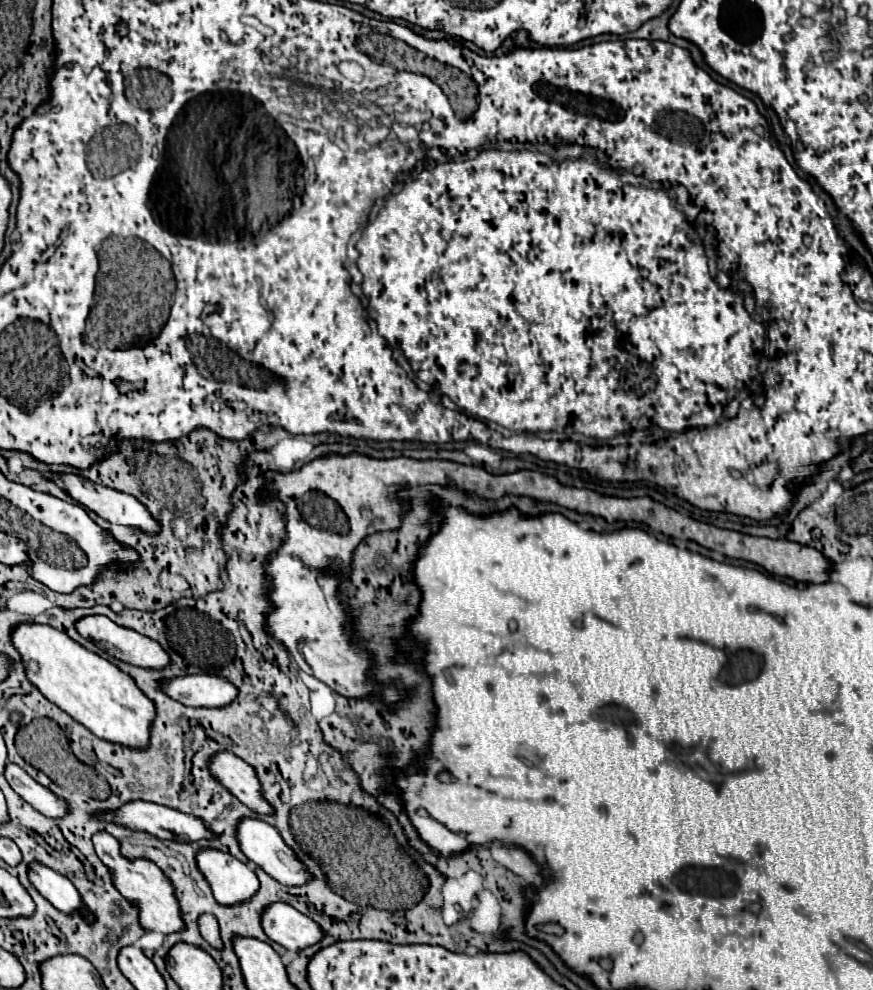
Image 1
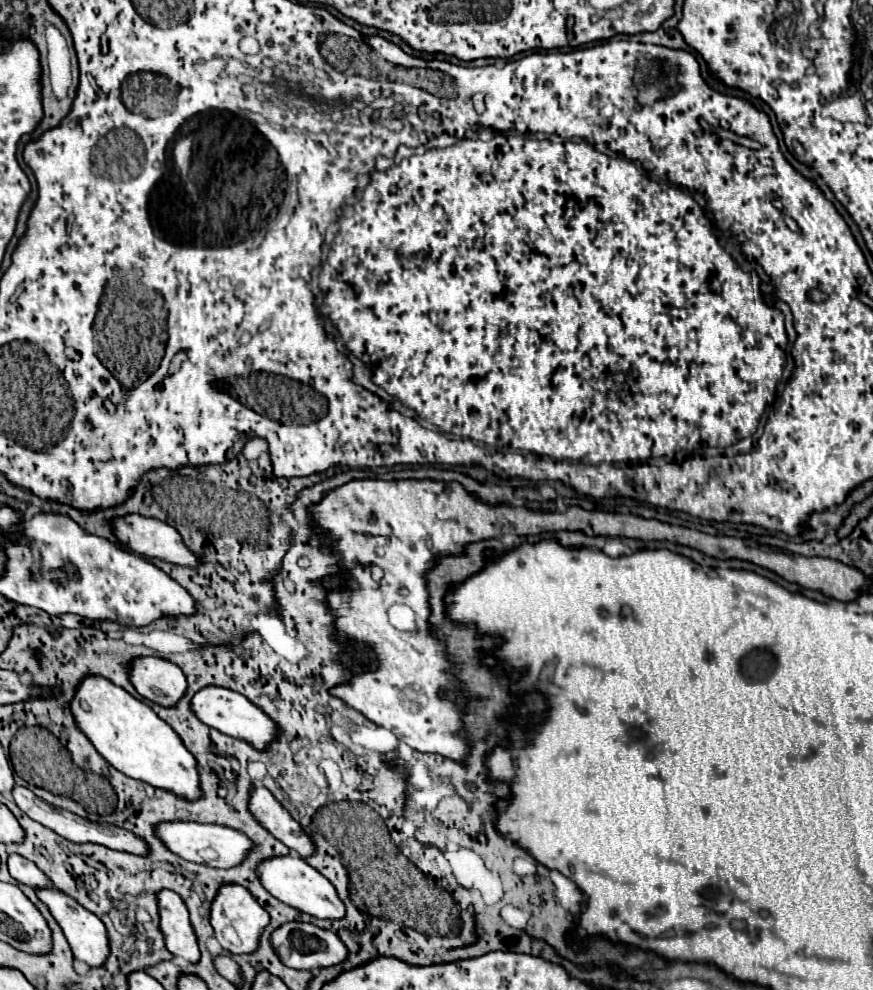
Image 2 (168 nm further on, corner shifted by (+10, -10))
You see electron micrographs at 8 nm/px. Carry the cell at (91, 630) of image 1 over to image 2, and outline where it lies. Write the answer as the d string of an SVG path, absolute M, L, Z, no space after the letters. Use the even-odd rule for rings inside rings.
M158 656L132 658L128 676L140 696L162 706L174 706L186 692L186 676L182 670Z

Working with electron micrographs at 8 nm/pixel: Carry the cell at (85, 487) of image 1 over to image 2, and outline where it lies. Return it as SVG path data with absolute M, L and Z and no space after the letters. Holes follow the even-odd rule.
M126 514L126 516L120 516L120 518L112 518L110 526L112 526L112 532L118 538L120 546L126 546L140 556L160 558L160 560L166 560L166 562L172 562L172 564L182 564L182 566L194 566L196 564L194 554L188 552L180 534L172 526L168 526L168 524L164 524L156 518L146 518L146 516L140 516L140 514Z

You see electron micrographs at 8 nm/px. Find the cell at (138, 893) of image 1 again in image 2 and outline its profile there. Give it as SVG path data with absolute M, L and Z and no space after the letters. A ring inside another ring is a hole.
M160 890L156 892L156 898L160 914L160 932L164 934L166 948L174 956L182 956L186 962L198 962L200 952L182 898L172 890Z

